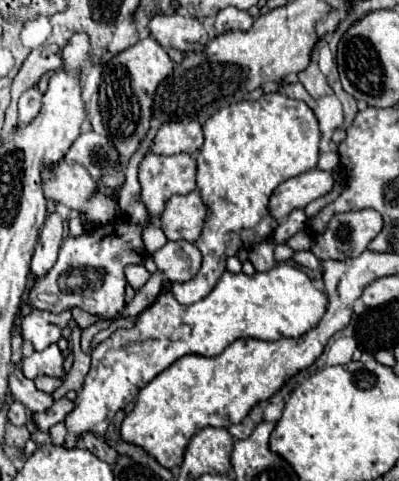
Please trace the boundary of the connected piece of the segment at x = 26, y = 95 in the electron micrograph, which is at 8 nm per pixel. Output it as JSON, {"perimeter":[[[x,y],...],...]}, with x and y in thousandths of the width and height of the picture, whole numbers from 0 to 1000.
{"perimeter":[[[93,183],[63,187],[48,204],[48,249],[68,258],[93,241],[98,229],[103,229],[103,191]]]}

